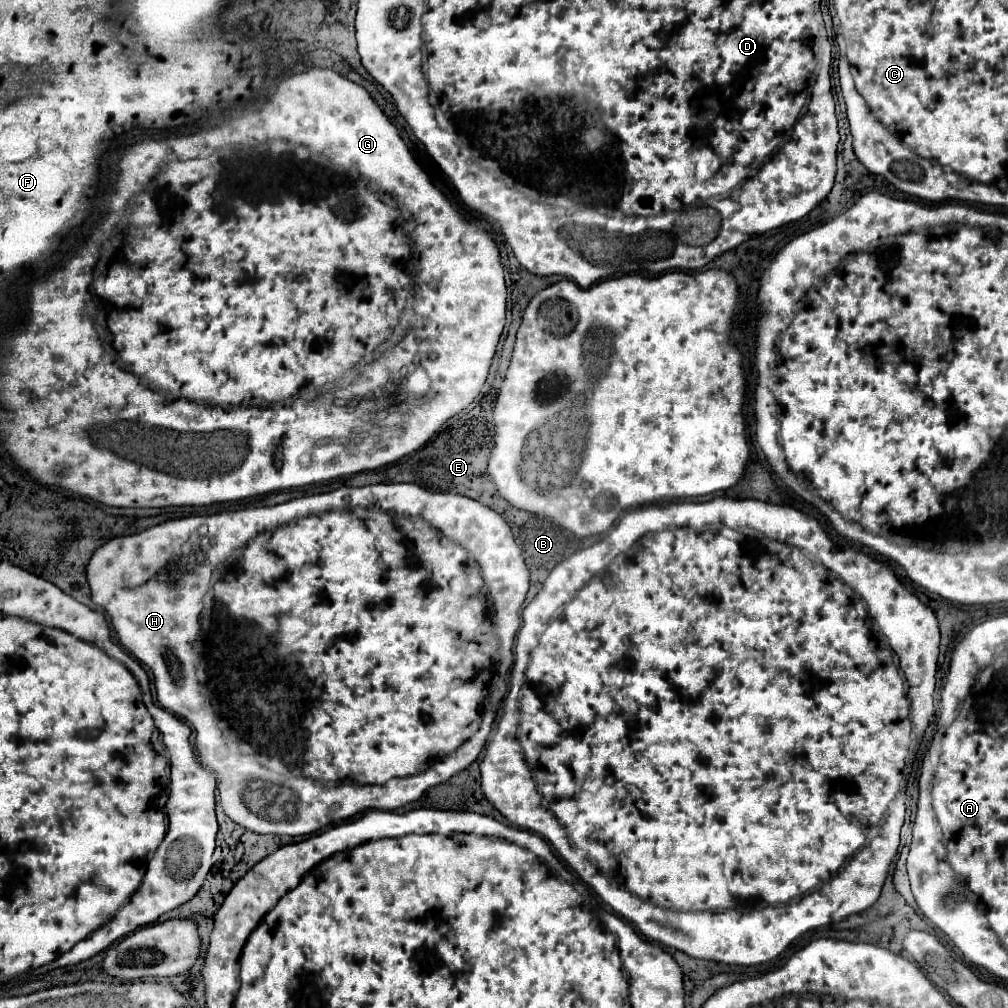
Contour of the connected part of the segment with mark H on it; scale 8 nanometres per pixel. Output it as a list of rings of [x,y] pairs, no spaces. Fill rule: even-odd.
[[[375,484],[375,486],[361,486],[361,488],[343,486],[333,492],[303,496],[303,498],[295,498],[285,504],[267,506],[267,508],[244,508],[237,512],[221,512],[221,514],[213,514],[213,516],[189,516],[189,518],[169,520],[169,522],[151,526],[139,534],[119,536],[119,538],[109,540],[107,544],[103,544],[99,550],[93,552],[93,556],[87,564],[87,580],[91,586],[91,600],[111,620],[117,640],[135,658],[139,658],[145,666],[151,668],[159,704],[195,728],[195,744],[197,744],[199,760],[205,768],[209,768],[213,772],[213,776],[217,780],[217,790],[219,790],[219,800],[221,800],[223,812],[233,822],[241,824],[247,830],[253,830],[259,834],[287,834],[287,836],[313,834],[329,824],[337,824],[341,820],[353,818],[365,810],[395,810],[399,806],[415,802],[427,788],[447,782],[453,774],[467,768],[479,756],[479,752],[485,748],[485,744],[488,742],[498,705],[507,693],[507,678],[514,663],[513,640],[515,640],[515,634],[521,624],[519,608],[525,602],[525,596],[529,590],[529,570],[521,558],[521,548],[515,544],[509,524],[495,510],[491,510],[491,508],[483,506],[481,502],[475,502],[467,496],[429,492],[417,484]],[[131,538],[171,538],[173,542],[169,544],[167,552],[171,552],[179,560],[179,582],[167,582],[169,572],[165,568],[161,568],[157,578],[151,578],[145,584],[135,586],[135,588],[121,588],[117,584],[111,584],[111,580],[107,580],[107,584],[105,584],[103,570],[111,570],[111,552],[131,552],[131,550],[139,548],[139,542],[133,542]],[[243,546],[247,546],[247,548],[243,550],[241,559],[233,559],[233,553]],[[487,672],[489,672],[489,690],[491,690],[491,672],[494,672],[492,676],[494,689],[489,694],[488,710],[482,714],[481,728],[477,730],[479,714],[481,714],[481,708],[487,698]],[[247,764],[251,764],[253,776],[265,774],[267,778],[287,778],[287,780],[299,778],[297,780],[297,800],[279,802],[277,820],[261,818],[259,814],[251,812],[247,808],[247,804],[243,802],[243,790],[247,788]],[[313,780],[335,782],[337,786],[321,786]]]

